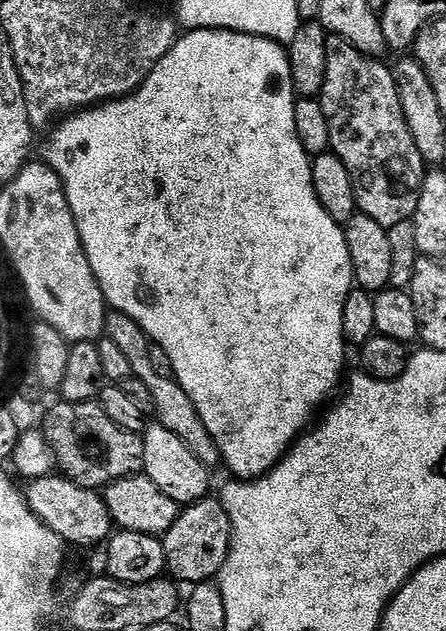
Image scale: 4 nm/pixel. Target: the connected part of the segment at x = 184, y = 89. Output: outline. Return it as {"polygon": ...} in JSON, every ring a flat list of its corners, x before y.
{"polygon":[[197,28,184,31,176,39,169,54,155,64,138,90,119,100,108,100,106,104,96,104,94,108,76,110,60,119,50,129,51,141,43,148,42,159,63,183,63,193,69,202,69,210,73,210,85,258,89,258,89,266,103,291,103,299,114,311,133,318,147,339,169,354,169,362,175,371,173,379,183,387,185,394,189,394,205,430,217,446,222,463,225,468,227,464,236,481,256,480,258,476,264,476,287,455,287,449,336,395,335,387,339,379,340,384,344,379,343,363,349,351,341,330,341,313,345,310,345,298,355,284,353,262,349,258,343,228,329,218,321,202,317,202,311,173,312,157,301,146,293,126,296,99,284,45,264,36,230,32,224,28]]}

